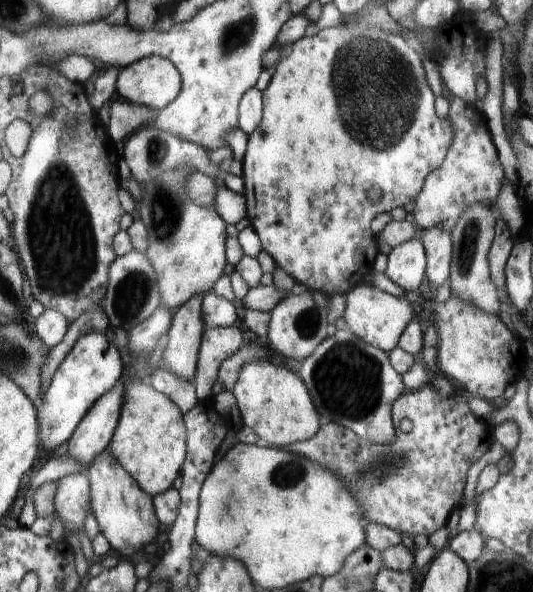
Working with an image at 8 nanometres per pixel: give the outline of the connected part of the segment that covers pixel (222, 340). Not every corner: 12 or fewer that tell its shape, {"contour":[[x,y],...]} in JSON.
{"contour":[[205,326],[192,383],[212,398],[220,365],[243,346],[239,326]]}

